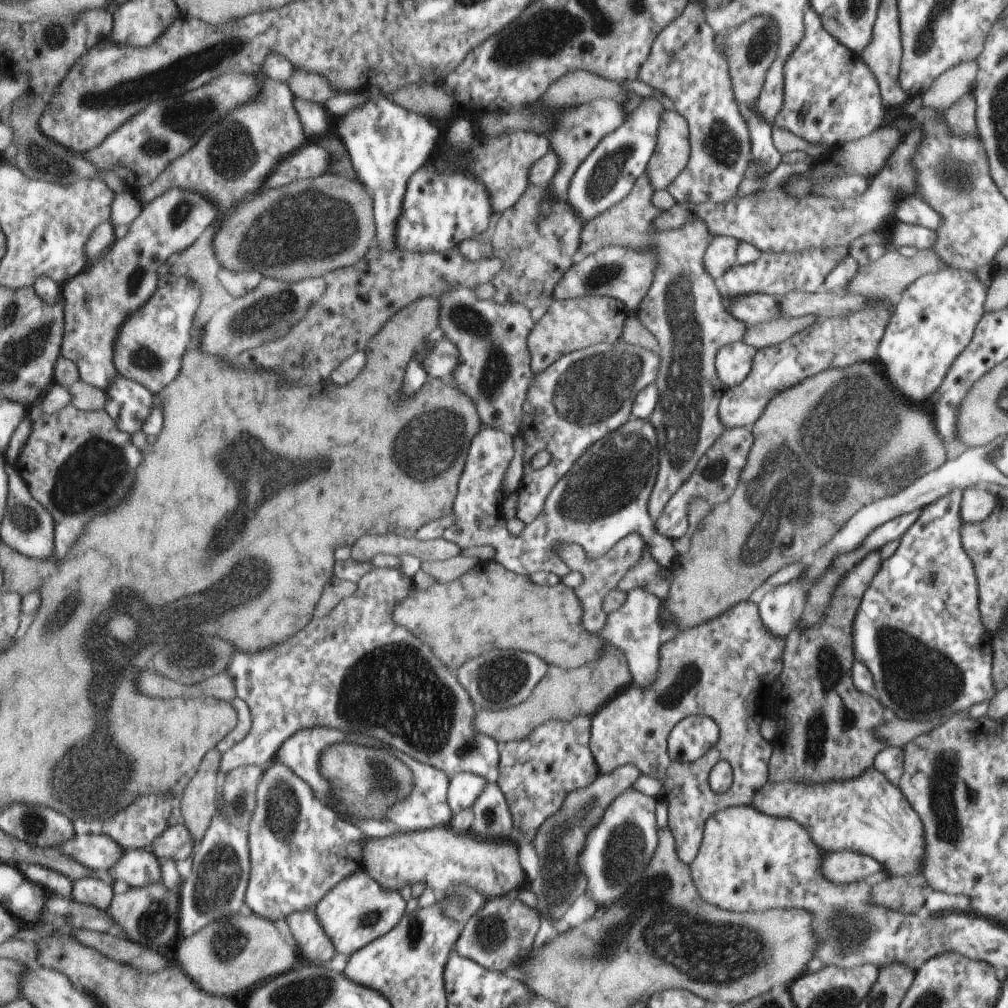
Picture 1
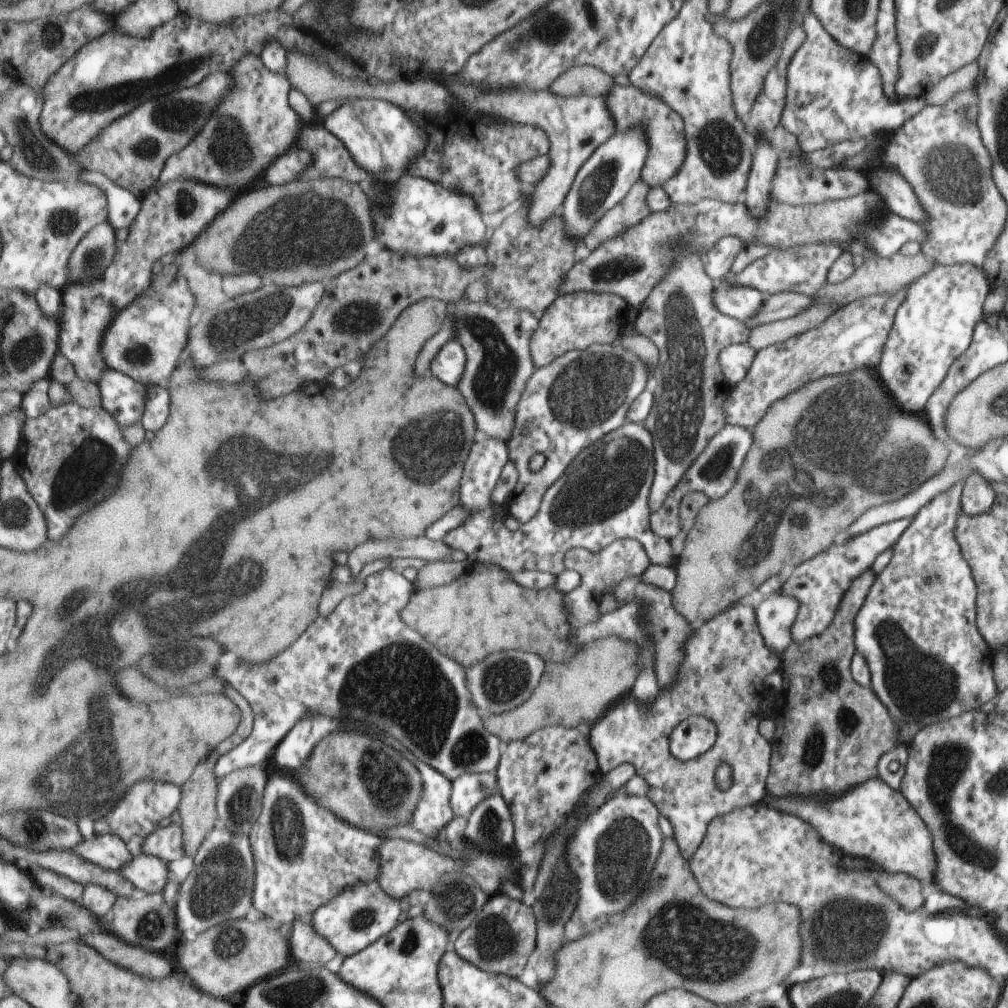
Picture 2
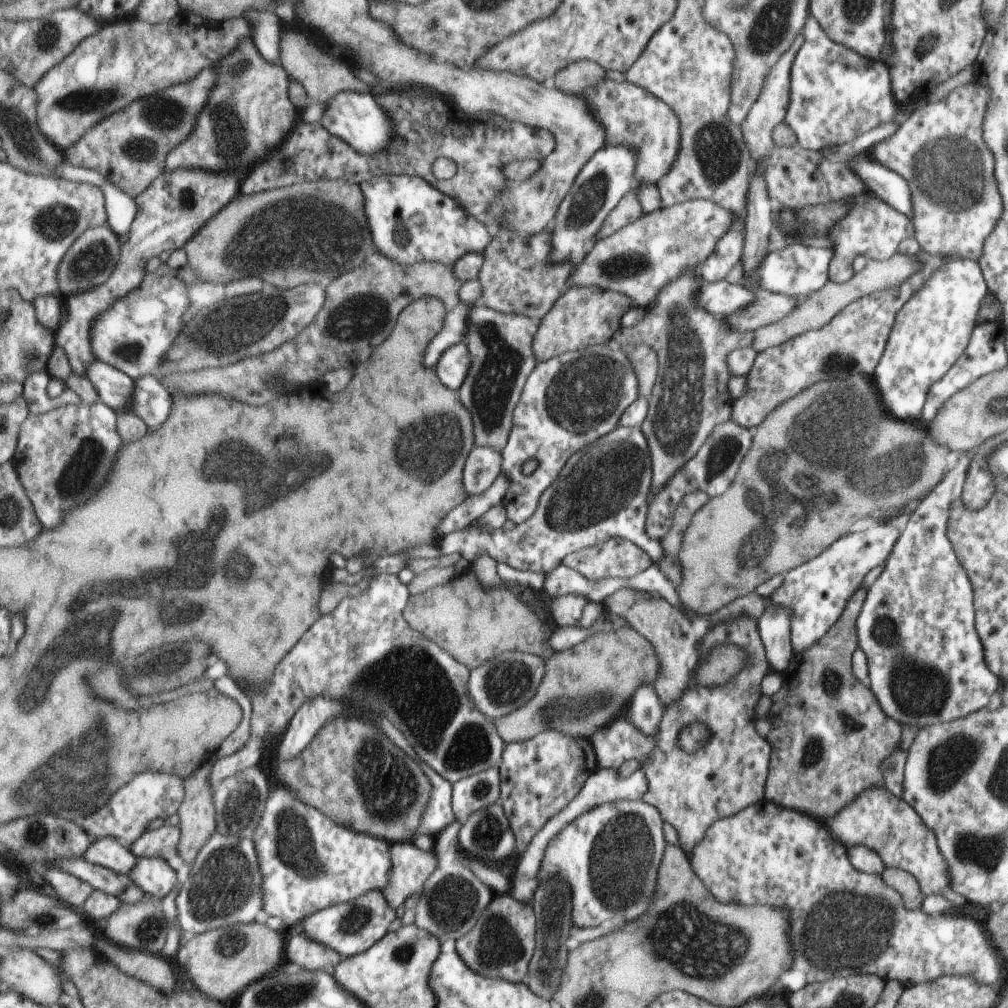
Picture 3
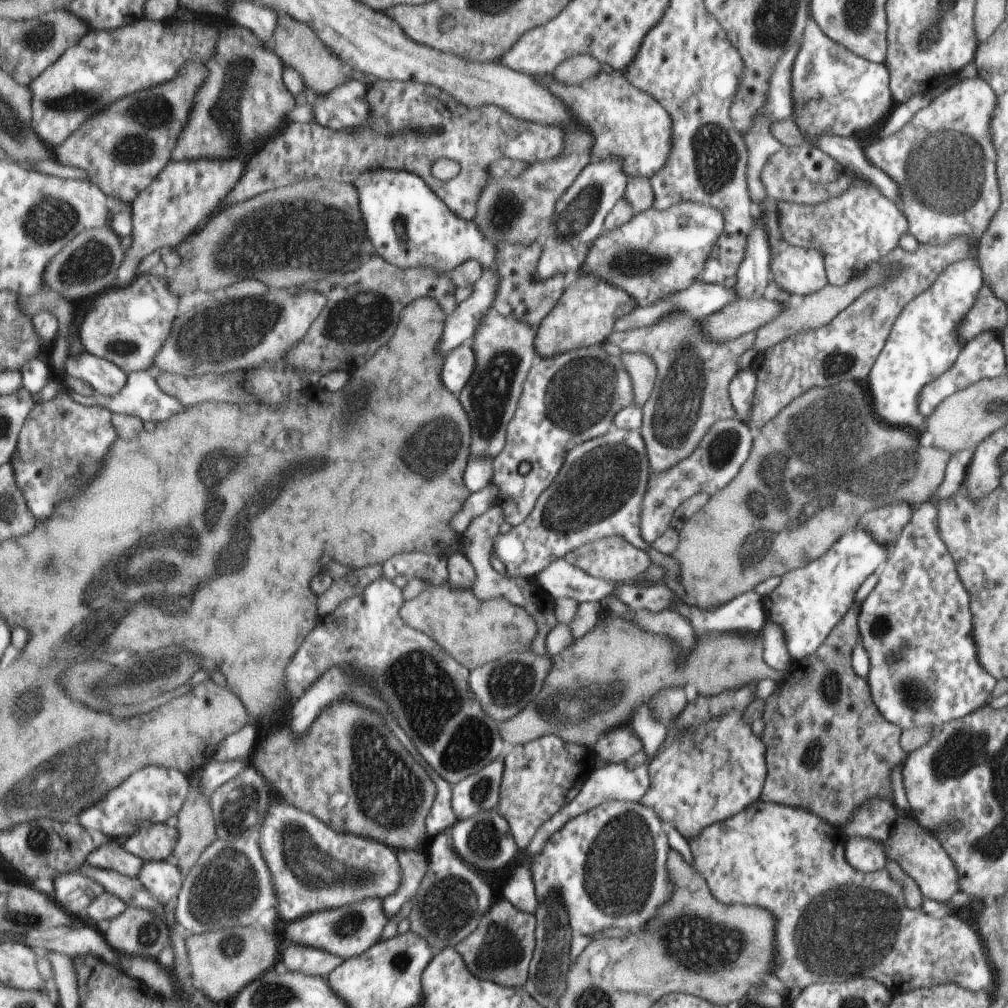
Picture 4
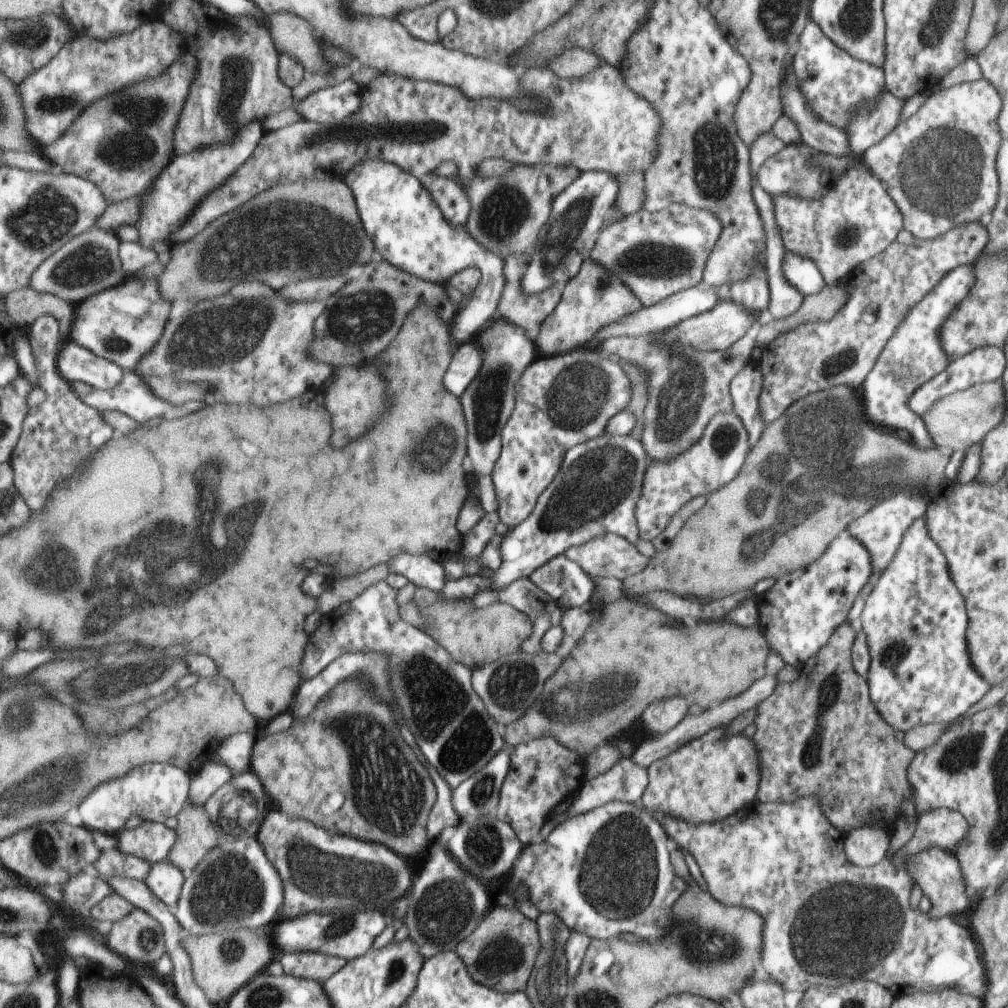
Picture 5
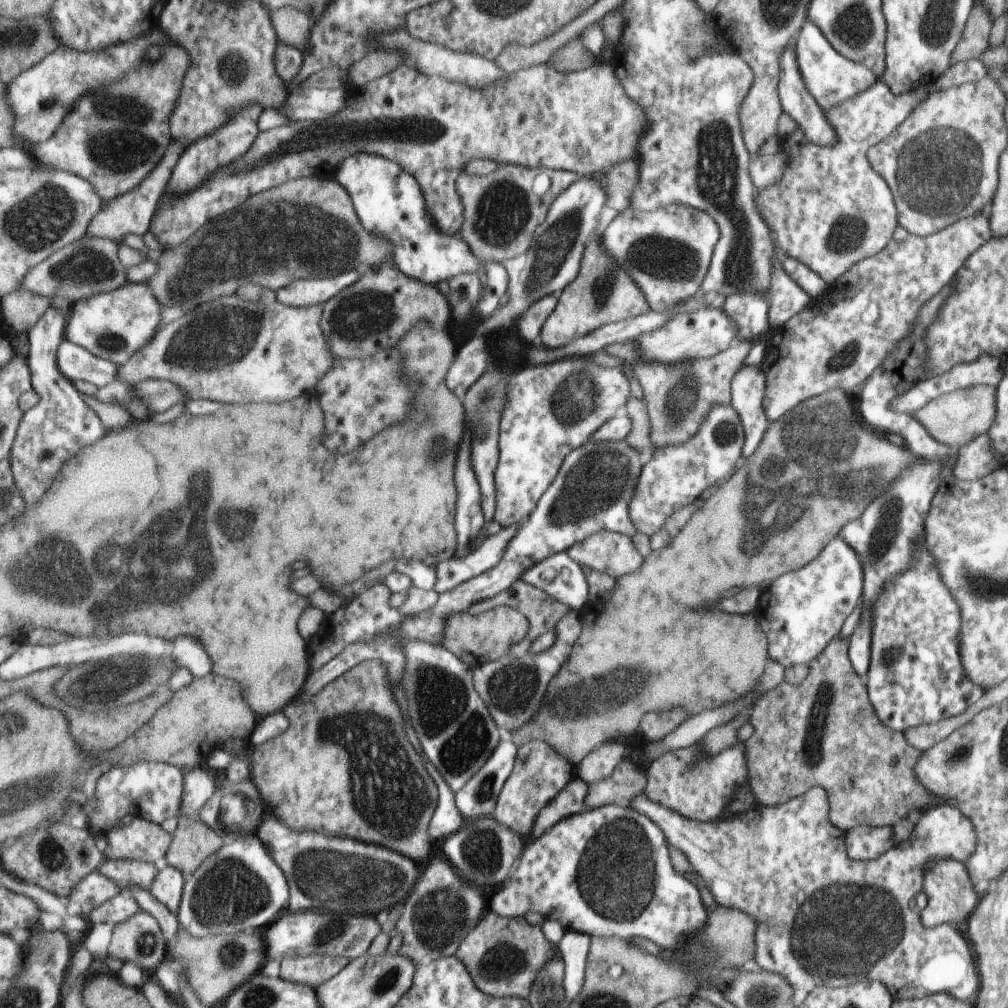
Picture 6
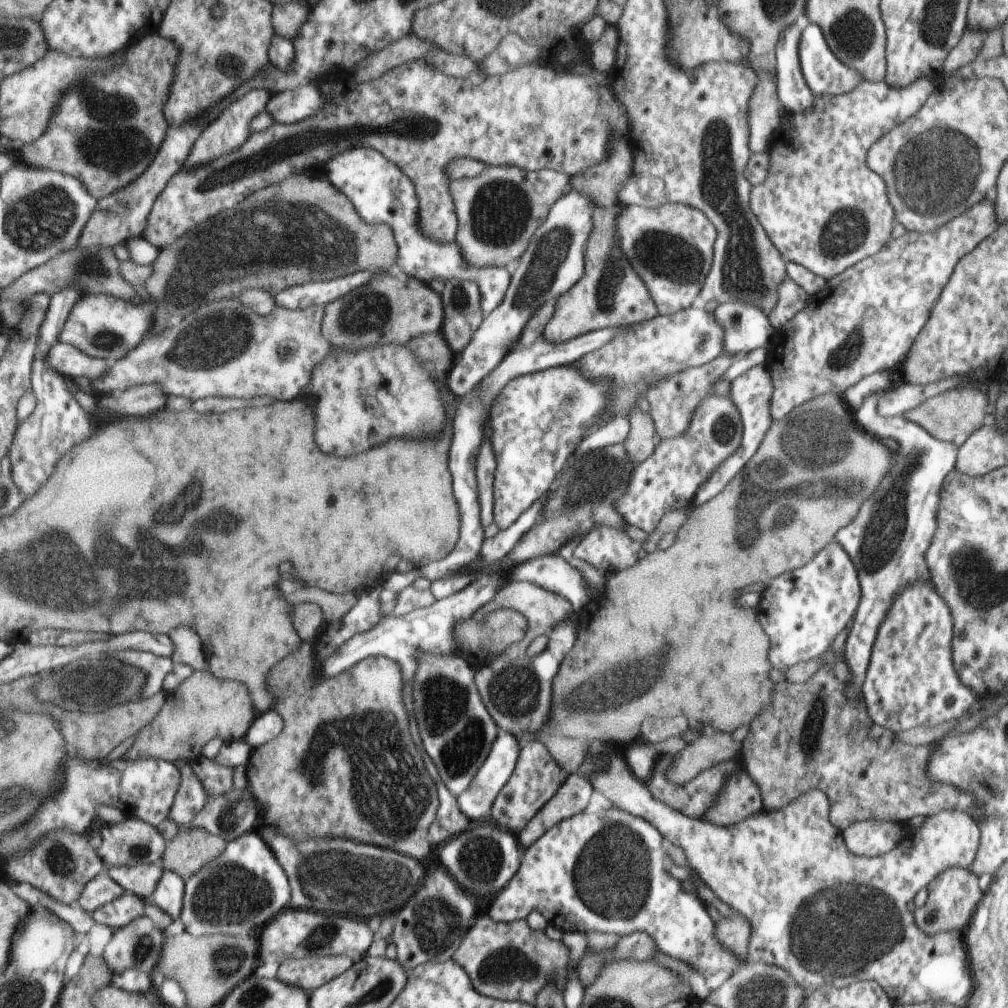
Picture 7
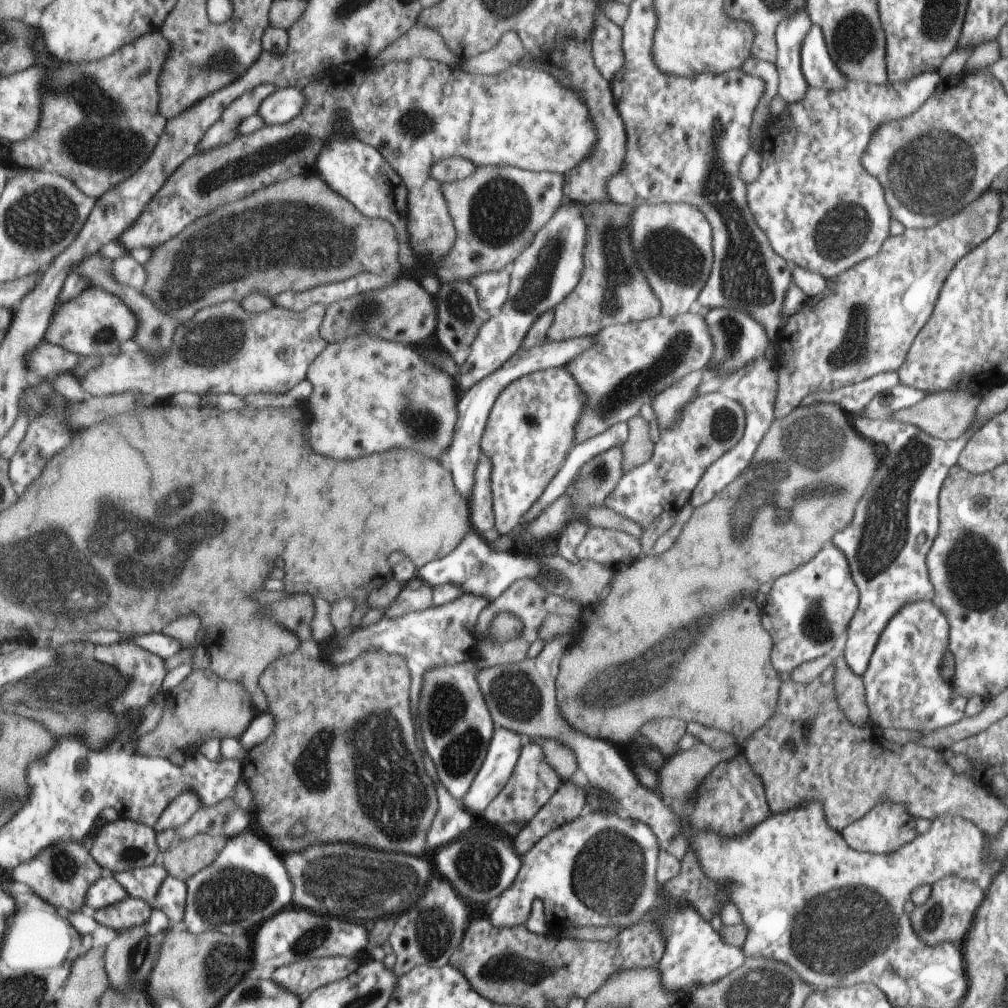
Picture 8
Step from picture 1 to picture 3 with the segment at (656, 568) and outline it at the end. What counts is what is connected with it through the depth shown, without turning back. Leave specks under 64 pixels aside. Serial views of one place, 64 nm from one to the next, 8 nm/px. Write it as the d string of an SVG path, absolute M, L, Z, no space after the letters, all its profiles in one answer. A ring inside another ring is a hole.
M619 589L612 595L607 595L602 600L601 606L607 613L624 619L629 627L635 629L640 635L644 635L652 643L653 648L656 650L657 660L660 662L660 677L656 678L656 681L652 684L652 689L659 699L663 710L681 699L681 694L685 690L685 682L689 678L689 670L693 670L698 662L698 652L697 648L695 648L697 640L695 640L695 634L691 630L691 623L689 622L691 618L683 618L683 614L679 610L674 609L664 598L657 596L657 594L654 594L654 598L647 598L643 593L633 589Z

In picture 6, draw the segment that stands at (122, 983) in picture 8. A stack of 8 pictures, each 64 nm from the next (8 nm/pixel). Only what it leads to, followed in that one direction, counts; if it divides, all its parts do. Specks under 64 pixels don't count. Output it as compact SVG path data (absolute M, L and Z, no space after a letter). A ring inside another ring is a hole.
M137 913L131 920L113 928L107 954L111 958L133 962L151 976L167 958L168 942L159 921L151 914Z

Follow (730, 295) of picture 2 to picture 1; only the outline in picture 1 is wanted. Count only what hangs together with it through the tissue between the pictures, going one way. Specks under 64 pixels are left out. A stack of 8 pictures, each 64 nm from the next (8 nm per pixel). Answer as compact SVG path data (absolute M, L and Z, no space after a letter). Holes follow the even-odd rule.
M751 293L744 297L733 297L727 304L723 302L723 306L733 318L743 321L748 328L777 318L776 300L771 295Z

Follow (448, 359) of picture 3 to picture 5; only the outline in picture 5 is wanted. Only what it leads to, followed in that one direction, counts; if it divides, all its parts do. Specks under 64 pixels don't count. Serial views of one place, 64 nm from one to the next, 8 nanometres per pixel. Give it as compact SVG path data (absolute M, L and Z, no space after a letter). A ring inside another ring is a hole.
M476 341L459 344L452 354L452 360L443 374L443 383L453 395L458 398L475 380L483 365L483 352Z

